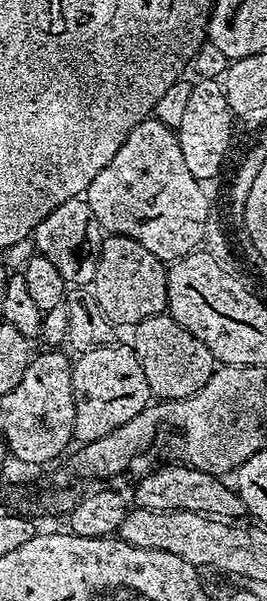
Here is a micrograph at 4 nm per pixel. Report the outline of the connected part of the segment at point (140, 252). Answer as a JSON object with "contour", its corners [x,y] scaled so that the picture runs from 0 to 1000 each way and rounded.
{"contour":[[[404,389],[375,403],[367,449],[352,449],[337,484],[382,522],[397,522],[423,541],[506,542],[547,529],[603,524],[625,514],[629,449],[618,434],[562,423],[562,416],[532,409],[532,403]]]}

